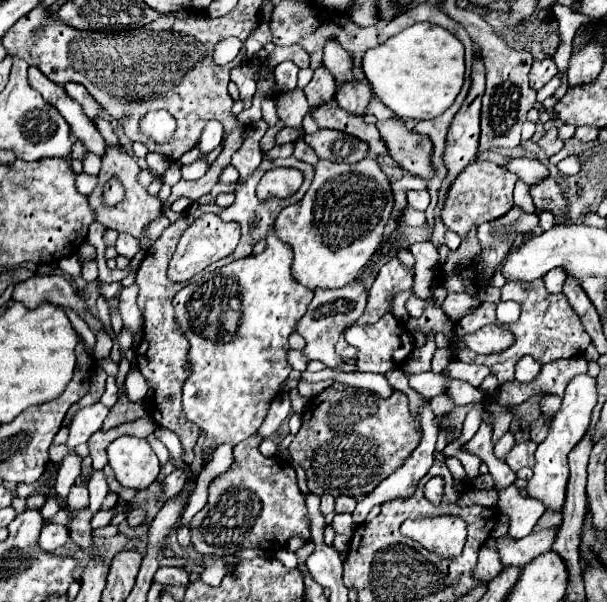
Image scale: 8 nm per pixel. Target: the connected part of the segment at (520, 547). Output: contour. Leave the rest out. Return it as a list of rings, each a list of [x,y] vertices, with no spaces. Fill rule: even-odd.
[[[545,528],[539,532],[533,532],[521,540],[513,540],[511,536],[497,538],[497,550],[503,566],[517,566],[523,568],[533,556],[539,556],[541,552],[547,552],[557,536],[557,528]]]

